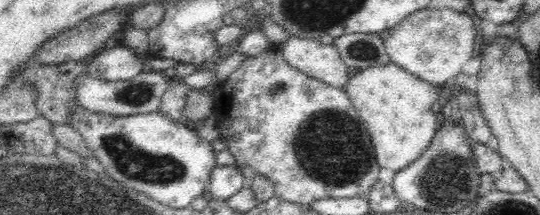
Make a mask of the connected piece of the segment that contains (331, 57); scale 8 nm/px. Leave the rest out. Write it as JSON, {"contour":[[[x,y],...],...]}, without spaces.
{"contour":[[[290,36],[284,44],[273,46],[297,71],[334,88],[344,89],[352,70],[344,64],[338,51],[320,40]]]}

